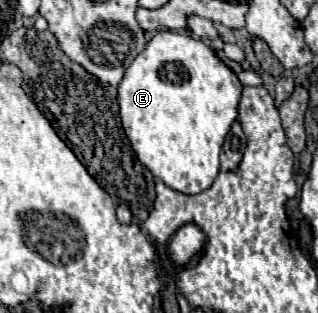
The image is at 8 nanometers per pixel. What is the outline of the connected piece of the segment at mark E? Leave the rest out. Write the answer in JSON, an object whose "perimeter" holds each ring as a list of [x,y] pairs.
{"perimeter":[[[159,30],[125,70],[117,96],[121,124],[139,162],[177,192],[207,190],[219,172],[219,152],[237,118],[241,90],[239,78],[201,40]]]}

